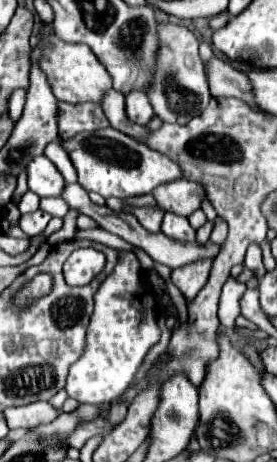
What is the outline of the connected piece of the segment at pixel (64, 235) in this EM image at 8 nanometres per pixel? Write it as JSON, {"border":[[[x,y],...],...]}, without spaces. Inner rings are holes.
{"border":[[[70,209],[67,215],[63,218],[62,228],[49,236],[48,244],[53,247],[57,246],[57,244],[60,244],[61,242],[74,239],[76,223],[73,222],[73,210]]]}

